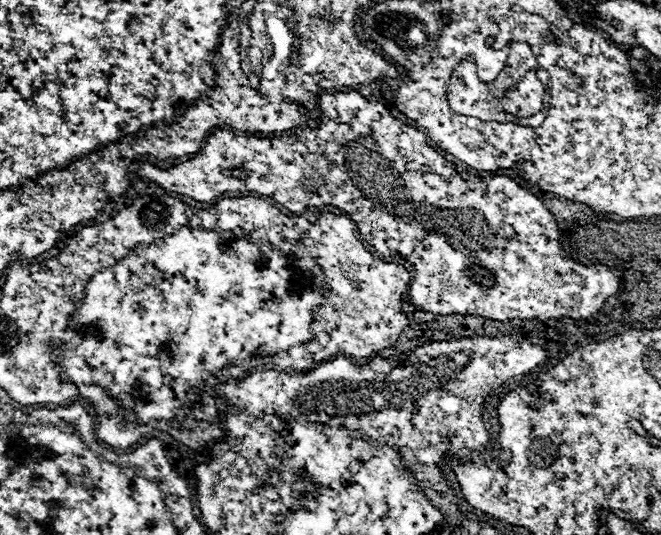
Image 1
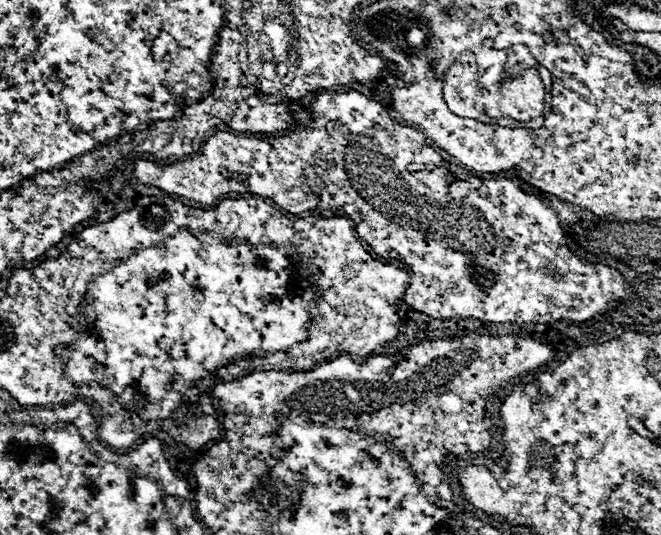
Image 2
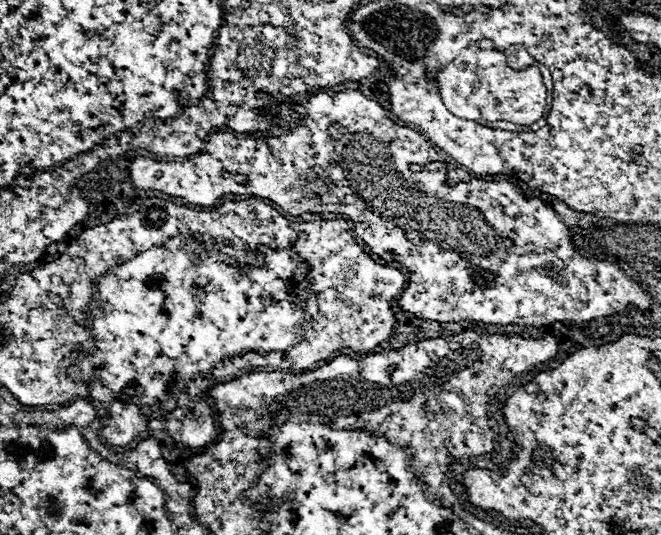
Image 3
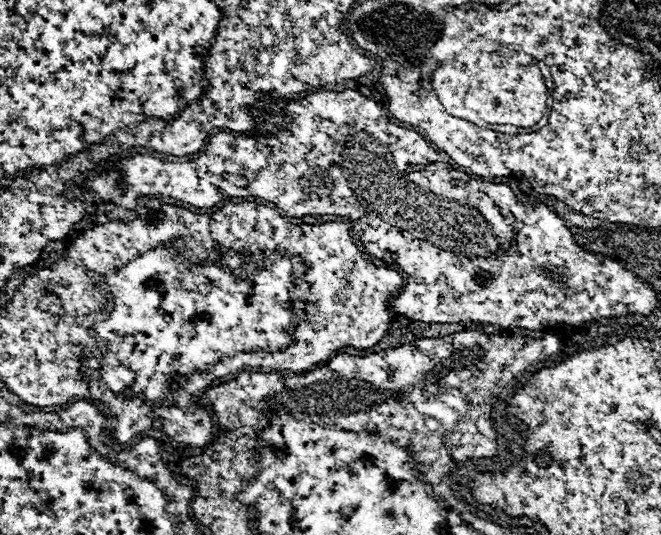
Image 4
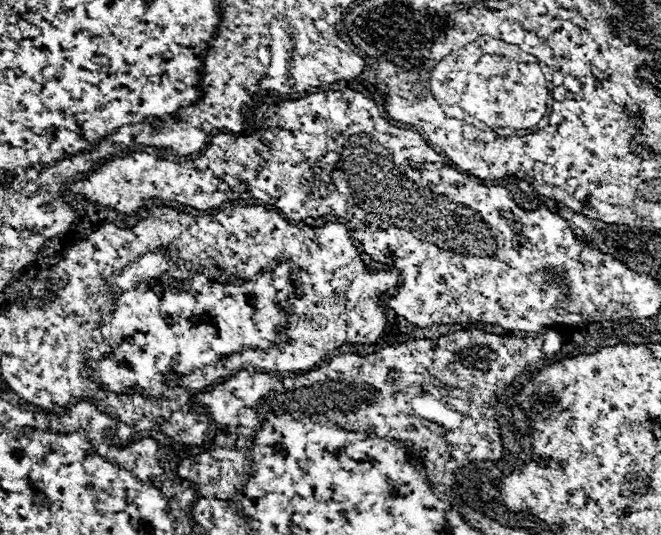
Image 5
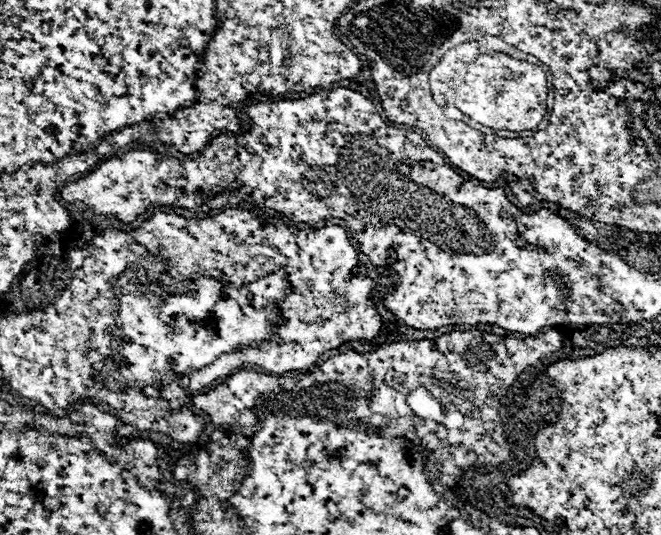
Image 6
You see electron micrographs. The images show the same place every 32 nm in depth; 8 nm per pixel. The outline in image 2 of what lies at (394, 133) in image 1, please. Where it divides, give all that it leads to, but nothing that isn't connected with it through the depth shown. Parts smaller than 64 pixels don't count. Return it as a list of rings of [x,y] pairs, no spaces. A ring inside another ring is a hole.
[[[356,90],[322,92],[322,94],[316,96],[310,112],[312,112],[312,120],[306,126],[296,128],[288,136],[260,140],[260,138],[252,138],[252,136],[234,136],[232,132],[222,132],[220,130],[220,132],[216,132],[208,138],[208,142],[204,144],[204,152],[196,154],[192,160],[178,162],[178,164],[172,164],[172,166],[158,166],[150,160],[136,160],[134,176],[142,184],[156,186],[156,188],[166,190],[170,194],[186,196],[194,202],[212,204],[212,202],[216,202],[218,196],[222,196],[226,192],[254,192],[255,195],[271,198],[278,206],[282,206],[284,210],[288,210],[296,216],[306,212],[306,210],[336,210],[336,212],[340,212],[340,214],[354,220],[358,236],[368,246],[372,246],[372,250],[376,254],[380,254],[382,258],[402,260],[404,264],[410,266],[412,278],[410,278],[410,286],[404,294],[404,302],[412,310],[428,314],[430,318],[458,318],[460,316],[460,318],[480,318],[480,320],[486,320],[486,322],[538,322],[538,324],[570,318],[574,322],[584,322],[584,320],[594,318],[596,314],[604,314],[608,302],[632,296],[632,288],[628,288],[626,280],[614,268],[610,268],[606,264],[586,264],[568,250],[566,234],[564,234],[554,210],[544,206],[540,198],[536,198],[532,194],[526,194],[524,190],[520,190],[518,184],[514,184],[508,178],[490,178],[490,180],[482,178],[480,180],[478,176],[474,176],[470,172],[458,172],[456,166],[448,164],[428,144],[426,136],[420,130],[398,124],[394,118],[390,118],[388,110],[382,104],[378,104],[374,100],[368,100],[366,96],[362,96]]]

